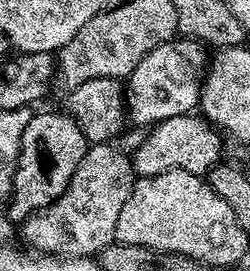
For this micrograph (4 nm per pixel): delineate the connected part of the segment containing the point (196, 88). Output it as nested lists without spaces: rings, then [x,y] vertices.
[[[177,39],[155,47],[143,55],[143,63],[131,71],[124,82],[125,111],[130,122],[144,127],[158,125],[163,119],[193,113],[201,100],[201,83],[207,68],[206,50],[199,41]]]

